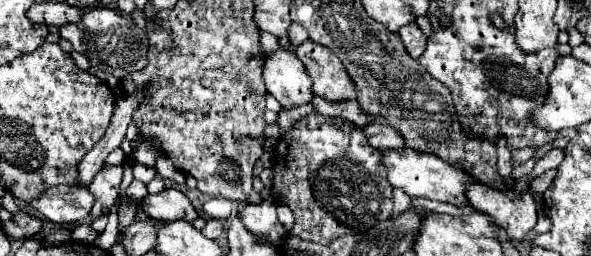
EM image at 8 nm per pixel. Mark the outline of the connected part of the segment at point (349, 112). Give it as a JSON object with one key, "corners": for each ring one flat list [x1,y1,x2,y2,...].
{"corners":[[313,96,311,106,317,114,321,116,339,116,345,118,349,122,353,122,357,128,359,126,369,126,371,122,367,122,367,116,363,114,363,110,359,108,359,104,355,100,343,100,343,102,327,102,319,96]]}

